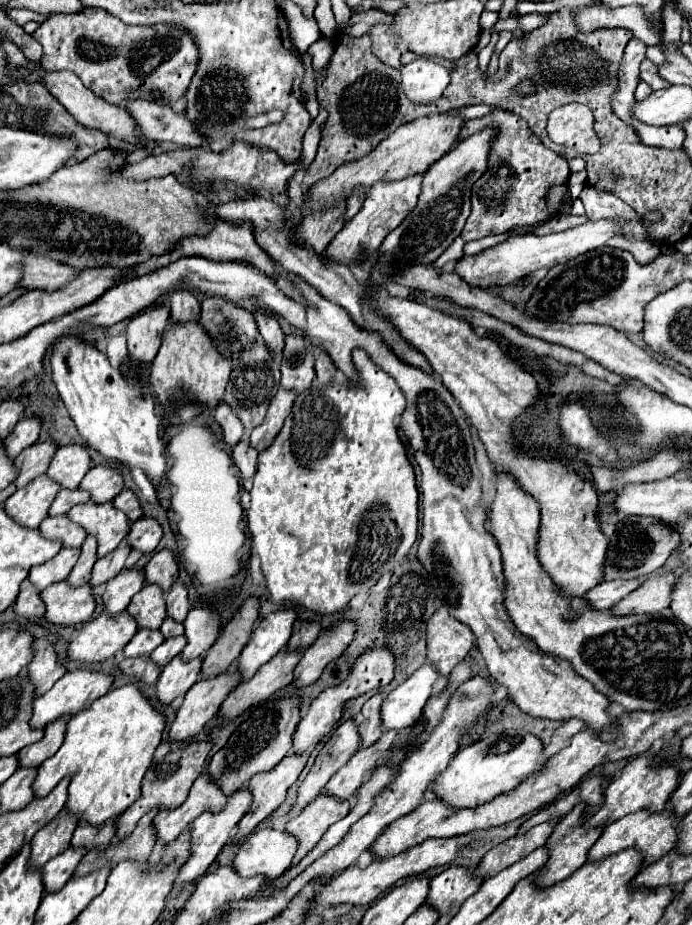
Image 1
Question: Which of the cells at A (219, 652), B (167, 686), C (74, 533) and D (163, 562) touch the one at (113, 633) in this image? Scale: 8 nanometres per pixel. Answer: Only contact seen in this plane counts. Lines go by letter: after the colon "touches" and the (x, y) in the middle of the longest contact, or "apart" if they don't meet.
A: apart
B: apart
C: apart
D: apart

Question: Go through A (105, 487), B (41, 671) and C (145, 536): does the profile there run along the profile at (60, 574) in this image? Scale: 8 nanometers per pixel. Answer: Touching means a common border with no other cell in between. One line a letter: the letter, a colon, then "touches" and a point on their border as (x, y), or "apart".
A: apart
B: apart
C: apart

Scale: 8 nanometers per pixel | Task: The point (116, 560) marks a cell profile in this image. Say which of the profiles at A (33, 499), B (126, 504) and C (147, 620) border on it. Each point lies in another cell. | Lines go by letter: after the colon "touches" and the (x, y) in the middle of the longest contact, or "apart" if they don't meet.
A: apart
B: apart
C: apart

